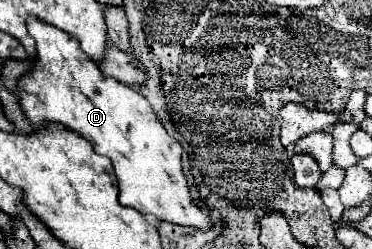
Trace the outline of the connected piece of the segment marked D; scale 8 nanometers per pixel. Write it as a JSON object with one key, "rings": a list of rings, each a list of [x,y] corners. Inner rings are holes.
{"rings":[[[28,17],[28,31],[36,41],[38,57],[32,69],[18,83],[20,105],[34,127],[60,123],[82,135],[96,153],[112,159],[118,185],[120,205],[132,207],[142,215],[154,215],[198,231],[212,229],[208,211],[200,209],[190,195],[186,175],[182,171],[182,147],[170,137],[152,111],[144,95],[132,87],[102,75],[100,67],[84,55],[80,43],[68,33],[46,25],[36,17]]]}

